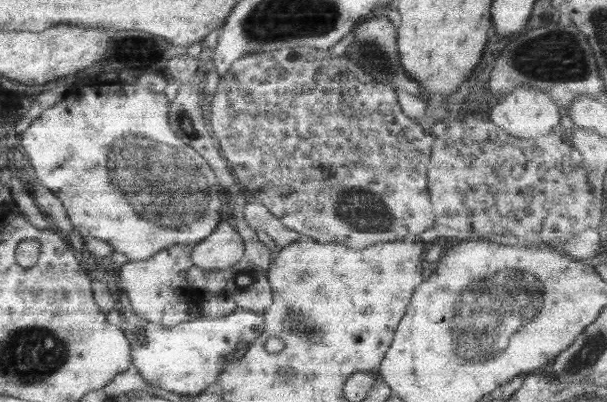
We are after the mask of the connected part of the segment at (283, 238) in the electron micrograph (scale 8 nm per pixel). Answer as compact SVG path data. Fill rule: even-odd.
M250 200L246 208L247 220L257 231L268 233L274 241L278 249L288 247L296 243L301 238L299 231L294 231L292 228L285 225L267 205Z

